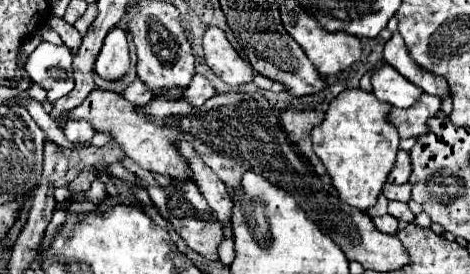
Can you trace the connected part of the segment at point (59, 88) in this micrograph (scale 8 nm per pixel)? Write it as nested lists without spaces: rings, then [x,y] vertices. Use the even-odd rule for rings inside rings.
[[[43,41],[27,59],[27,75],[47,91],[51,103],[73,89],[71,61],[73,55],[65,45],[57,47],[47,41]]]

